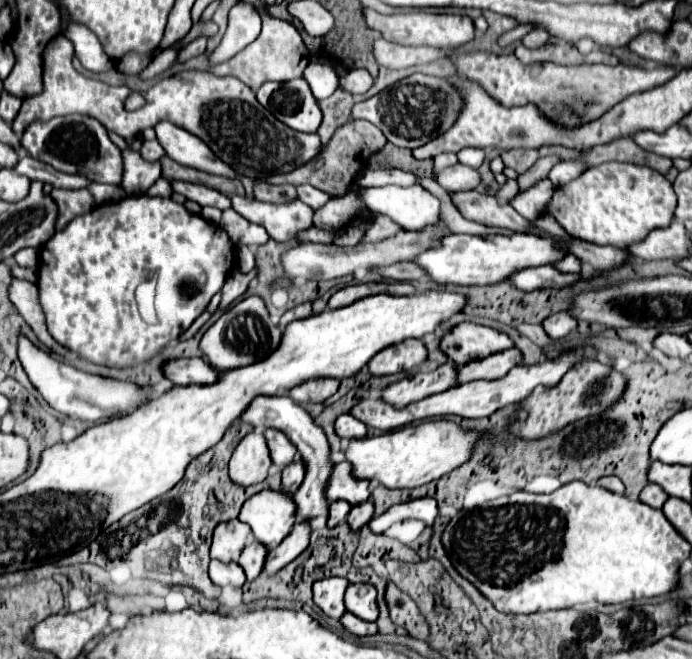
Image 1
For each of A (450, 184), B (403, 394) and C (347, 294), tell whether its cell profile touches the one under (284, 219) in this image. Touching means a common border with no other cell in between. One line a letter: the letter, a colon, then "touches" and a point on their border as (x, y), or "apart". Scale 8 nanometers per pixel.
A: apart
B: apart
C: apart

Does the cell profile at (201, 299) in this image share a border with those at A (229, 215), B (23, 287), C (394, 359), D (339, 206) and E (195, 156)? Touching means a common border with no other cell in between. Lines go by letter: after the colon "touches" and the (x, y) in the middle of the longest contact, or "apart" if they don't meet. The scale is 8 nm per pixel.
A: touches (227, 235)
B: touches (44, 321)
C: apart
D: apart
E: apart

